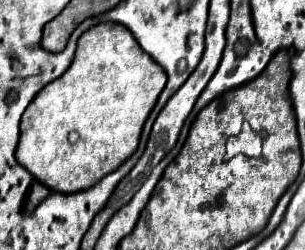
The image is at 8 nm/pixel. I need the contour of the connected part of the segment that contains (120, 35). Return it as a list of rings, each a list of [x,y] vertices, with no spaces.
[[[104,22],[104,24],[96,24],[92,26],[90,30],[86,30],[80,40],[78,40],[78,48],[76,48],[76,56],[70,64],[70,68],[60,76],[56,78],[54,82],[46,84],[38,94],[36,98],[30,102],[30,106],[26,108],[26,112],[22,114],[22,122],[20,122],[20,142],[18,142],[18,148],[16,148],[16,158],[18,162],[32,174],[36,176],[42,184],[46,184],[50,190],[54,192],[64,192],[64,194],[70,194],[70,192],[80,192],[80,190],[86,190],[90,186],[94,186],[96,182],[100,182],[106,174],[114,172],[128,156],[132,156],[132,152],[138,148],[138,140],[140,140],[140,132],[142,132],[142,126],[150,114],[150,110],[154,108],[160,92],[164,90],[166,86],[166,72],[138,46],[136,38],[122,26],[122,24],[114,24],[114,22]]]

